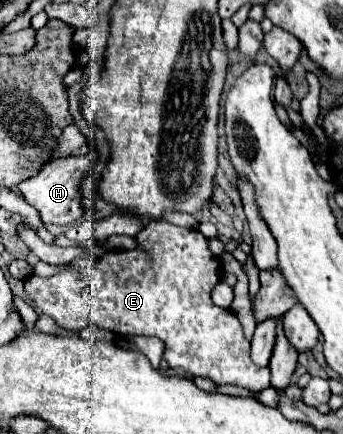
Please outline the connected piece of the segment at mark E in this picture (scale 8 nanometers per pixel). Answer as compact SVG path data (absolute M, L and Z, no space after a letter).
M149 222L135 236L137 248L103 252L99 256L87 252L81 258L65 264L59 274L49 278L31 276L25 280L27 294L65 330L81 330L95 324L115 334L157 336L165 344L163 358L171 368L189 370L193 376L203 376L215 384L237 384L255 392L269 388L269 370L253 364L249 342L243 336L243 326L233 310L219 308L211 302L211 290L221 280L221 262L209 250L209 240L199 230L181 228L169 222Z

